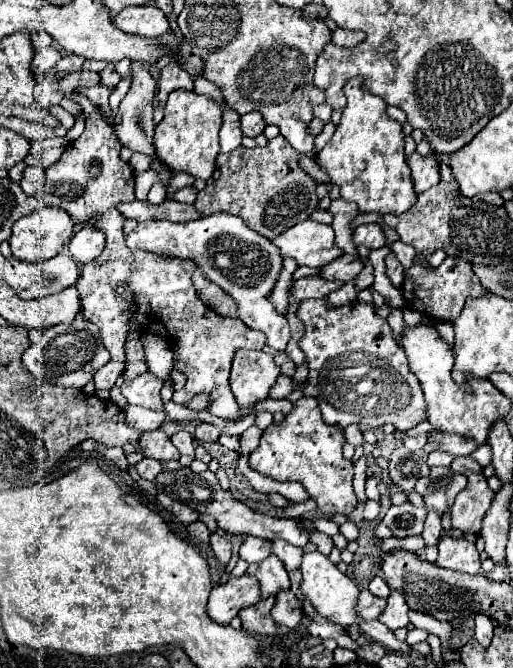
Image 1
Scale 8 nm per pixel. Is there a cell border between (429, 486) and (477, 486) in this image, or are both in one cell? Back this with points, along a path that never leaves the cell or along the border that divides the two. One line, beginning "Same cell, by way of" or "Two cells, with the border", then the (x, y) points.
Two cells, with the border (448, 513), (456, 497), (467, 487), (467, 477), (454, 473), (451, 466)

